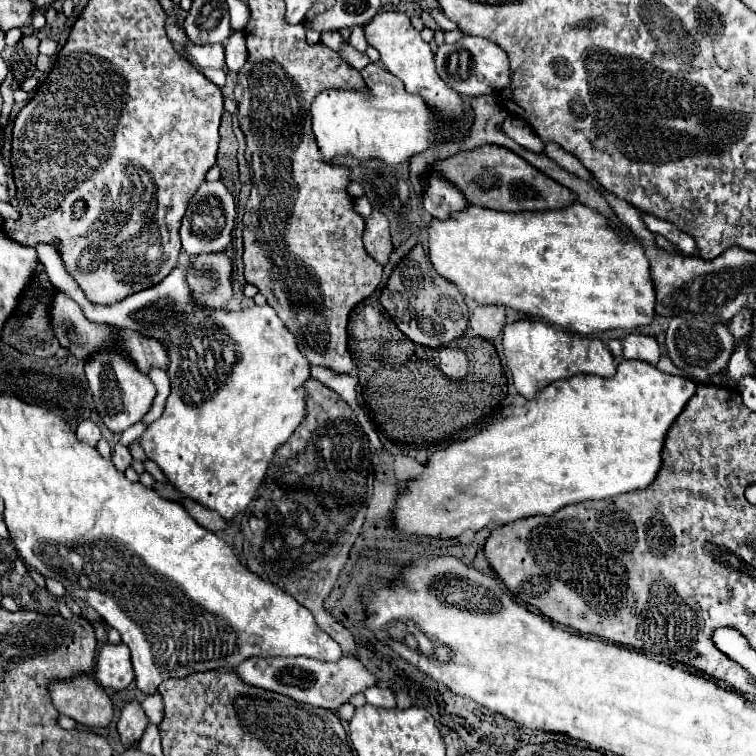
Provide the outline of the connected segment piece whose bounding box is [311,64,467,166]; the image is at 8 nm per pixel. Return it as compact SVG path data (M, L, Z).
M369 64L361 70L361 76L367 92L323 90L311 104L311 128L323 158L351 156L359 162L381 160L383 164L397 166L435 144L463 136L467 120L443 118L437 110L427 106L423 98L409 94L403 82L383 66Z

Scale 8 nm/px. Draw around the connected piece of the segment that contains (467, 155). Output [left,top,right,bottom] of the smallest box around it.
[435,144,575,212]

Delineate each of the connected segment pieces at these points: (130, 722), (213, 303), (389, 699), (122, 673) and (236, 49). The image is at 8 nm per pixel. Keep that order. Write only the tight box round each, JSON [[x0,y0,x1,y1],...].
[[117,702,147,748],[185,252,233,310],[365,686,395,708],[95,644,133,690],[225,32,247,72]]

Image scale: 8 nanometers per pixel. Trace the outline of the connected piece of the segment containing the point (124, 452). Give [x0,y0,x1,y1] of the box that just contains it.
[111,442,131,472]

